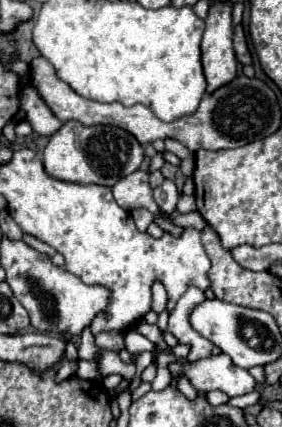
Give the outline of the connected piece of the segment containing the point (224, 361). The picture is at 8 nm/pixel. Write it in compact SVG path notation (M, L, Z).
M227 354L209 356L193 364L171 364L169 370L175 378L185 374L197 392L221 390L229 396L243 396L257 388L257 382L249 370L235 366Z

